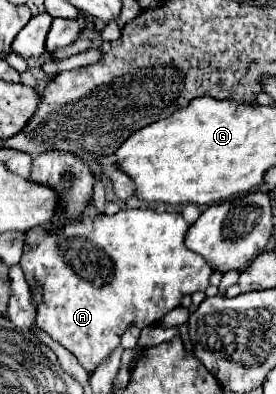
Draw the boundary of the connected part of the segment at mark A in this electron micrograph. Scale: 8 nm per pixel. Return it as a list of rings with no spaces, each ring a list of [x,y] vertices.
[[[121,209],[115,215],[95,215],[95,217],[81,217],[79,221],[69,221],[63,227],[33,227],[25,233],[25,249],[23,249],[23,257],[21,257],[21,269],[25,273],[25,279],[29,283],[31,289],[41,289],[41,303],[37,305],[37,325],[51,335],[51,339],[55,339],[57,343],[61,343],[67,351],[71,351],[77,361],[87,369],[87,373],[93,373],[97,369],[97,365],[101,365],[119,345],[121,345],[121,335],[129,329],[129,327],[149,327],[155,321],[159,321],[165,313],[169,313],[171,309],[179,307],[181,299],[185,295],[191,295],[195,291],[205,291],[209,287],[209,275],[213,273],[209,269],[209,265],[203,261],[203,257],[199,257],[197,253],[193,253],[191,249],[185,247],[183,237],[187,233],[189,225],[185,223],[185,219],[181,217],[181,213],[155,213],[153,209]]]

